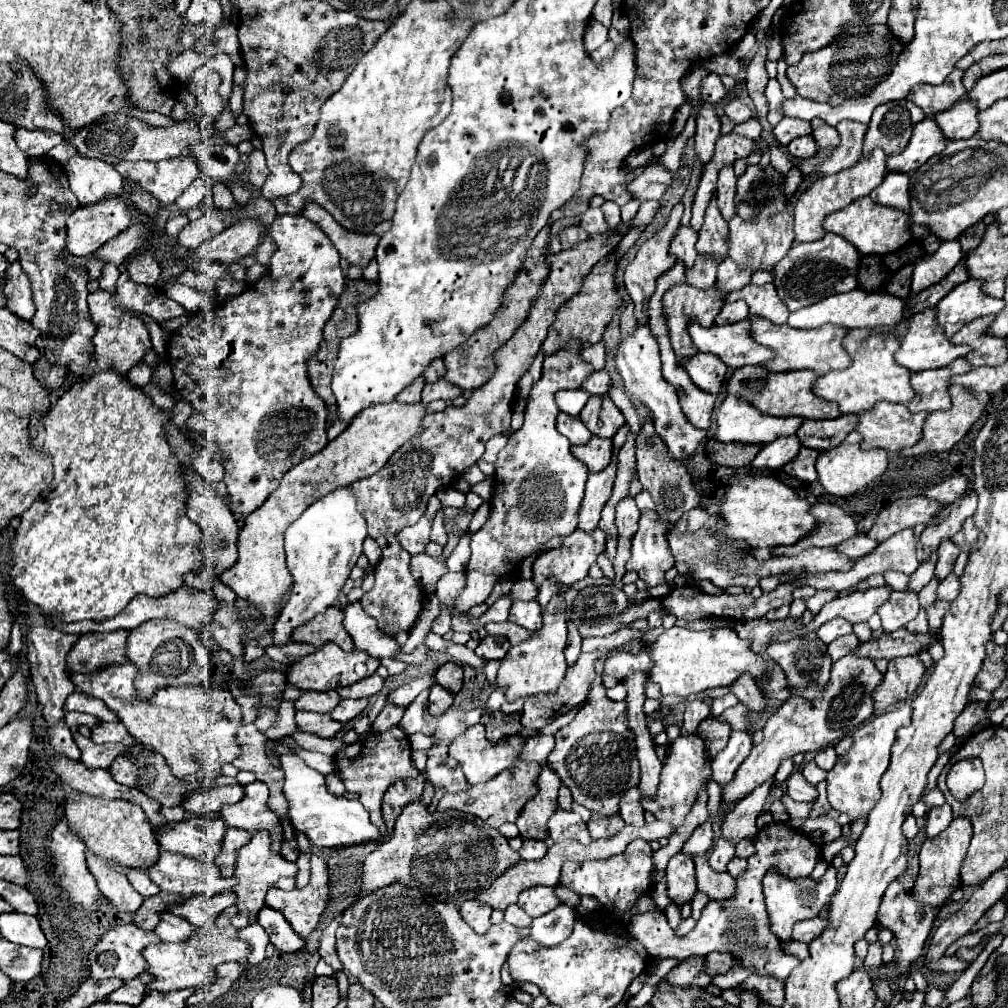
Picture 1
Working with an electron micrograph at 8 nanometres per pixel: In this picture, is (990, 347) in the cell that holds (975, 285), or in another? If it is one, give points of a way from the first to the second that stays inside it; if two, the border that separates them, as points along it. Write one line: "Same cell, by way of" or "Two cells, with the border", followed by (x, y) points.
Two cells, with the border (950, 338), (959, 332), (965, 324), (969, 324), (969, 322), (983, 316), (994, 315)

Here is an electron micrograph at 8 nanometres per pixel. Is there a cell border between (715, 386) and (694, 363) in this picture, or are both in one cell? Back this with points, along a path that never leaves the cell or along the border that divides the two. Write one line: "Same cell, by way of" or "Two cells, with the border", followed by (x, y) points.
Same cell, by way of (705, 376)

